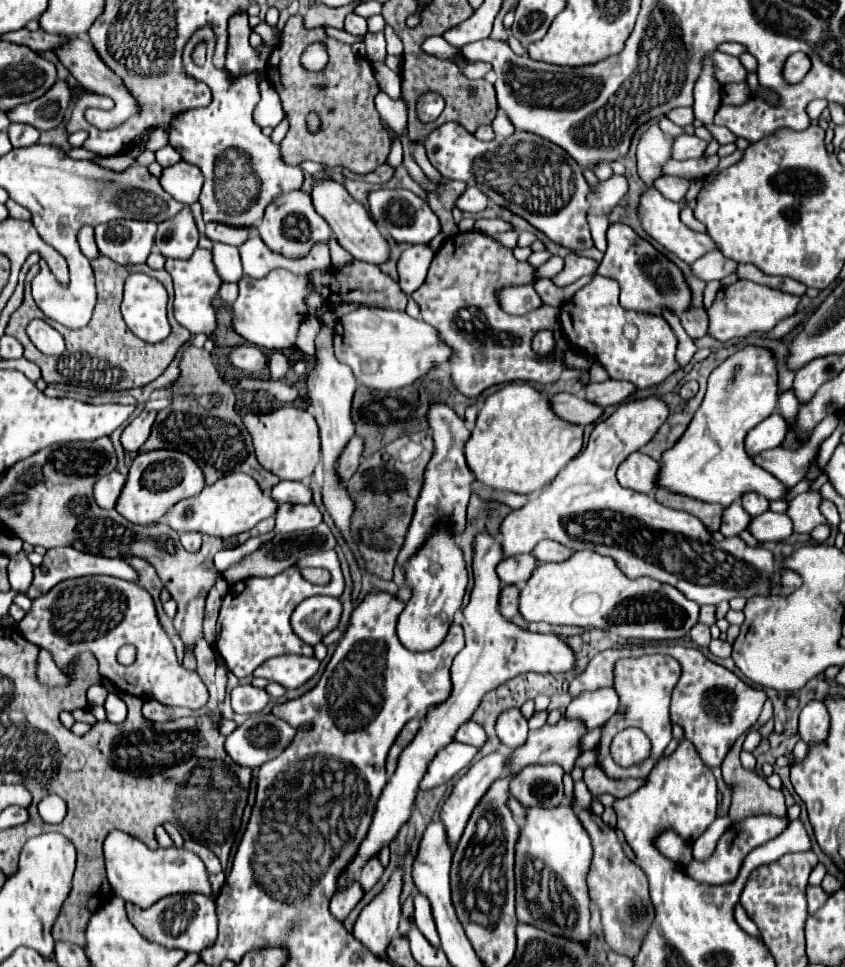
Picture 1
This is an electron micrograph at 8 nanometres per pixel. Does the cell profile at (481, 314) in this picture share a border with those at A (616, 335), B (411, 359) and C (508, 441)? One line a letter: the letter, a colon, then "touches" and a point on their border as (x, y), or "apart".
A: touches (559, 318)
B: touches (439, 336)
C: touches (519, 381)

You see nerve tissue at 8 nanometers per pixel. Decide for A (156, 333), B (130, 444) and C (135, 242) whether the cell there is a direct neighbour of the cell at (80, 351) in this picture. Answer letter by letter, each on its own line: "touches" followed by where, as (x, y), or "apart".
A: touches (165, 308)
B: apart
C: touches (122, 264)

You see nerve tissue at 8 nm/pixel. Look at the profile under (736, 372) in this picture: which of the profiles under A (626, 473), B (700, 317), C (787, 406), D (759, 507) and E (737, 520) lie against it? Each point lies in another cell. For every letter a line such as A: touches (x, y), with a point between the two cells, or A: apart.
A: touches (657, 474)
B: apart
C: touches (777, 401)
D: touches (756, 492)
E: touches (731, 502)

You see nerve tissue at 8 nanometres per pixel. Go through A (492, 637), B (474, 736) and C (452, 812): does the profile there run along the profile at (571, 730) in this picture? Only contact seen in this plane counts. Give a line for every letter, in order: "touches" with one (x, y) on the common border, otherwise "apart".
A: apart
B: apart
C: touches (509, 764)

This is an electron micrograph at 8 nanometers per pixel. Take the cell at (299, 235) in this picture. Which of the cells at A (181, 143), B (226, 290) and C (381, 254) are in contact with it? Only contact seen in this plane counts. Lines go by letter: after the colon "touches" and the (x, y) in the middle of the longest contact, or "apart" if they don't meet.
A: touches (274, 200)
B: apart
C: touches (316, 210)

